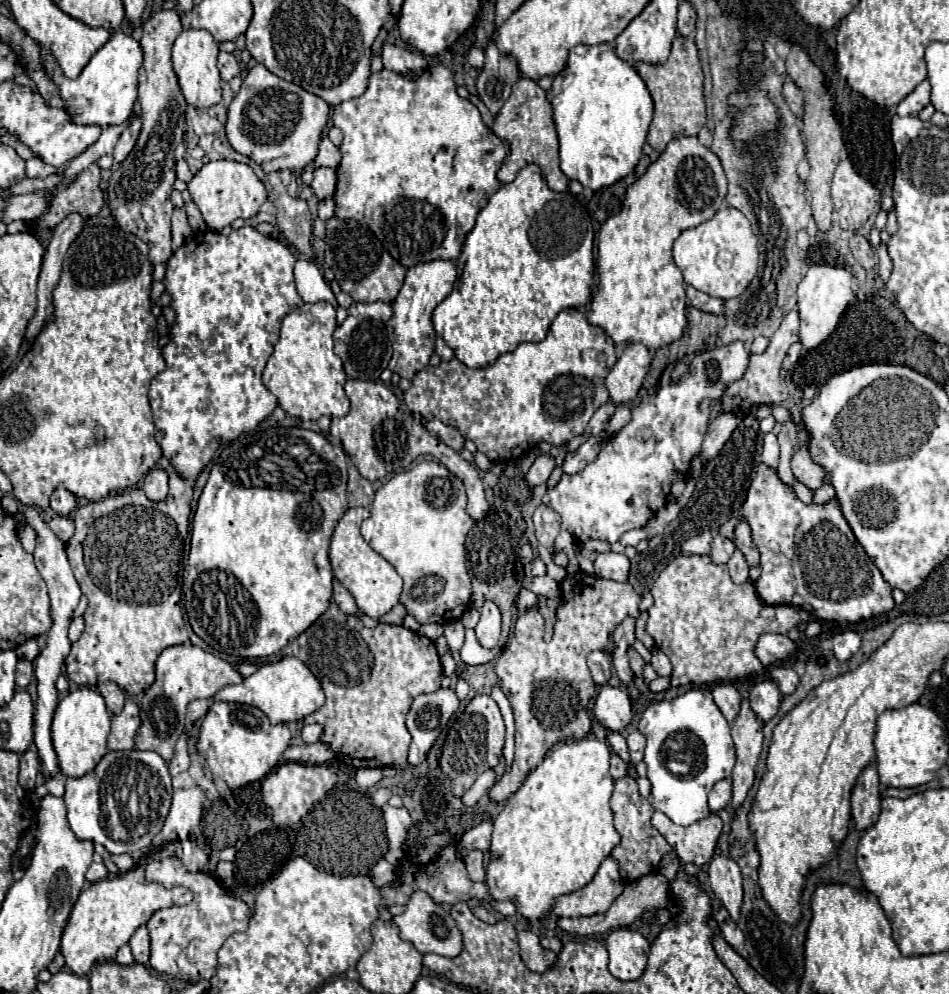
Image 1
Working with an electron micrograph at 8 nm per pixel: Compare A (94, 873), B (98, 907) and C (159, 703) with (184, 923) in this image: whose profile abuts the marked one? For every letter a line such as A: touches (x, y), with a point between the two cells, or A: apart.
A: apart
B: touches (173, 886)
C: apart

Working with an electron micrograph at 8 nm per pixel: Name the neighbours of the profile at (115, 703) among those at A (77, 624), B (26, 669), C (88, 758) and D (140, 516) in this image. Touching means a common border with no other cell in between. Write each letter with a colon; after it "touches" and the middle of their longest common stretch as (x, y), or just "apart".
A: apart
B: apart
C: touches (104, 701)
D: touches (115, 683)

